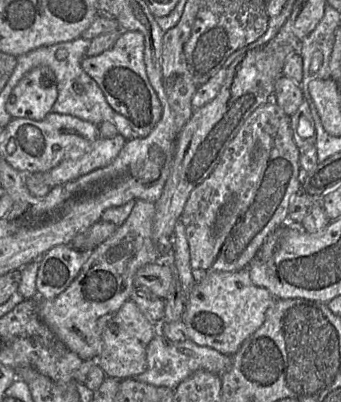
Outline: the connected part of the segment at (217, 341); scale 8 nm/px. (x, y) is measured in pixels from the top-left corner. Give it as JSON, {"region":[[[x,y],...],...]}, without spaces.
{"region":[[[246,269],[210,273],[200,282],[195,282],[185,304],[183,320],[187,328],[188,338],[197,345],[210,347],[222,354],[233,355],[242,343],[263,324],[266,311],[274,300],[275,298],[267,289],[252,282]]]}

